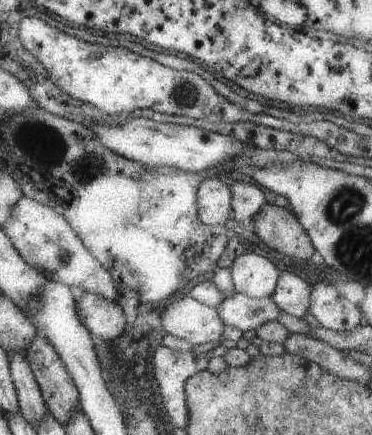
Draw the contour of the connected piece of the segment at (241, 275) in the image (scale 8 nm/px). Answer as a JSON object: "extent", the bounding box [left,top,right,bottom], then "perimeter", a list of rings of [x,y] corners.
{"extent":[231,252,280,298],"perimeter":[[[253,252],[238,256],[231,268],[237,292],[250,298],[270,297],[280,277],[279,269],[269,259]]]}

